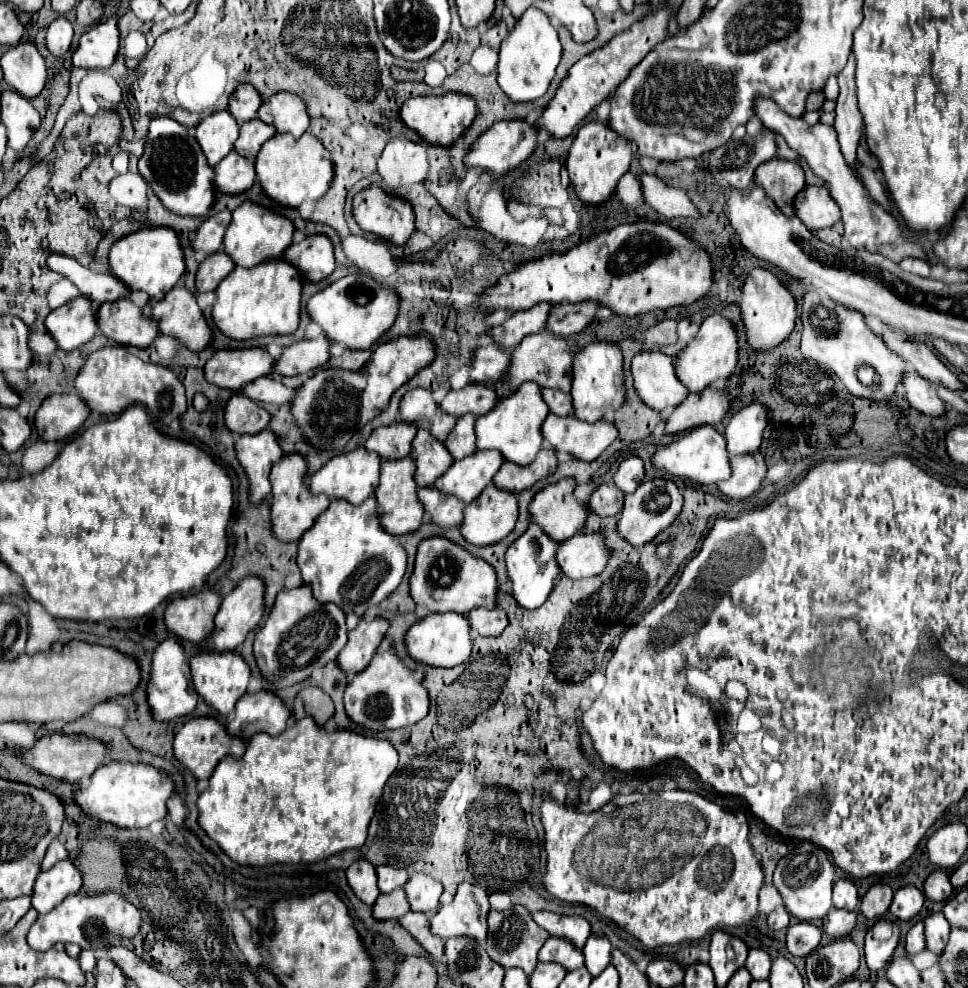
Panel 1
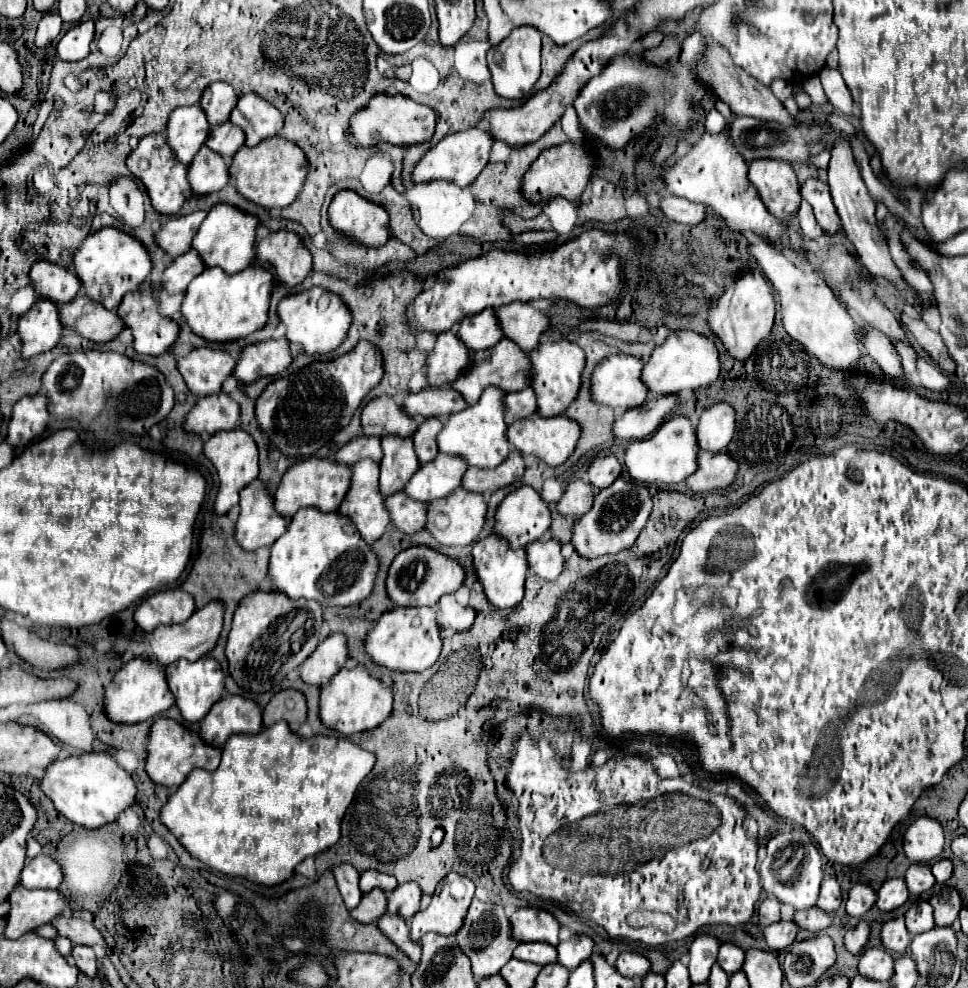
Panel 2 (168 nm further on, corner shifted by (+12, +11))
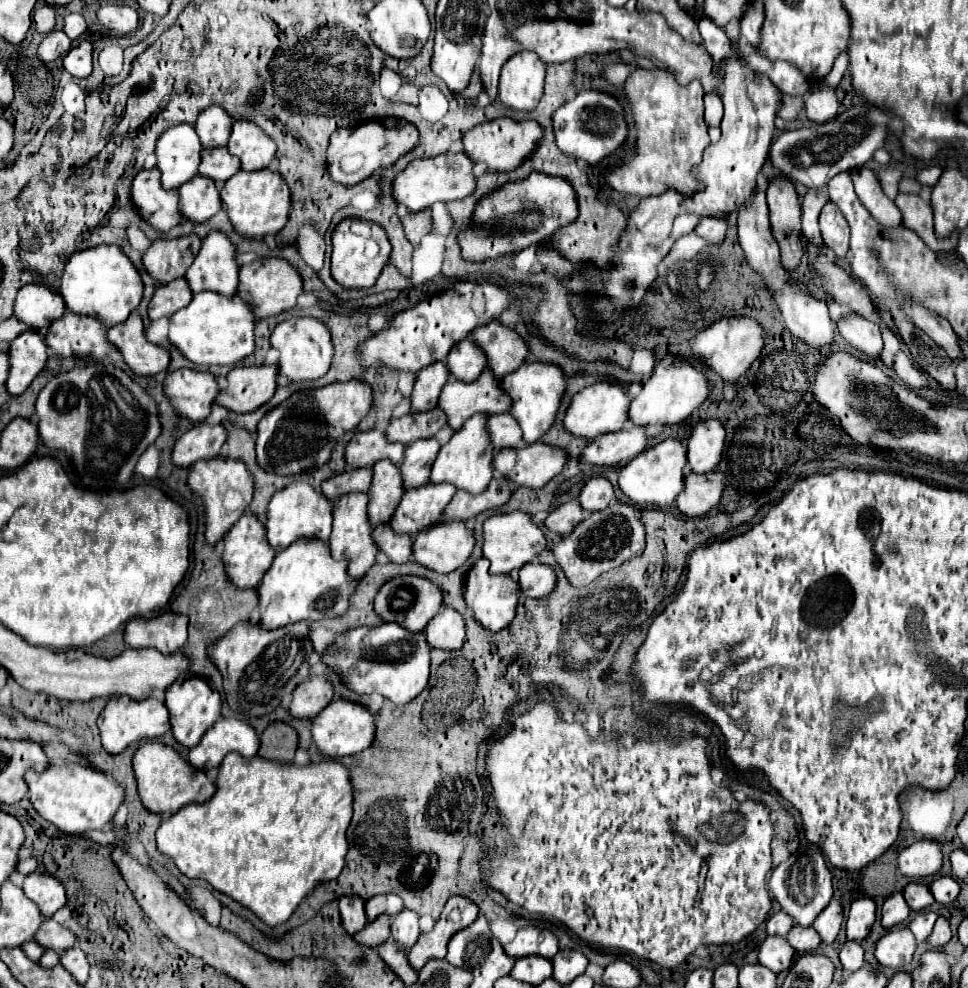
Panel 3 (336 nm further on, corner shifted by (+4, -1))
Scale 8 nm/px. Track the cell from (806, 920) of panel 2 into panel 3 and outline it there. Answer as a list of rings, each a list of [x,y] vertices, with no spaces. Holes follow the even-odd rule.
[[[795,925],[789,931],[787,941],[797,953],[811,953],[821,945],[821,939],[817,931],[813,931],[813,927],[799,927],[799,925]]]

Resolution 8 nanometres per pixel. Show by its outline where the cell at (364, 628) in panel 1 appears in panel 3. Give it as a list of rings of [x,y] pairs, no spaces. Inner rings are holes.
[[[311,677],[309,681],[297,685],[293,691],[293,701],[289,705],[291,717],[313,719],[319,715],[333,699],[333,687],[327,677]]]

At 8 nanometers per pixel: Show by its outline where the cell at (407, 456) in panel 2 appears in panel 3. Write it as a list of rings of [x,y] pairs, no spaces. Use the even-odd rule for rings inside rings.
[[[375,463],[367,505],[371,527],[379,523],[389,523],[403,493],[405,489],[401,487],[401,473],[397,471],[397,467],[393,467],[393,463]]]

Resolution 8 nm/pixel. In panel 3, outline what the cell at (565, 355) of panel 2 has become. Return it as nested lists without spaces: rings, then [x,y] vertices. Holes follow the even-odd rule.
[[[523,363],[517,371],[507,373],[501,379],[501,387],[503,391],[511,397],[511,417],[519,423],[521,431],[523,431],[523,441],[525,443],[535,443],[537,439],[541,439],[541,435],[545,435],[545,431],[549,431],[549,423],[553,423],[555,413],[559,409],[559,401],[561,395],[565,391],[565,375],[559,367],[555,365],[547,365],[547,363]]]

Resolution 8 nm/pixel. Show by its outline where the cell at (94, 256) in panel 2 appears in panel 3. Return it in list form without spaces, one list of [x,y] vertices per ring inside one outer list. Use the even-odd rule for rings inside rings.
[[[97,245],[77,251],[69,257],[57,291],[71,313],[95,317],[105,329],[109,329],[117,323],[123,323],[129,313],[137,309],[143,297],[143,283],[133,263],[117,245]]]

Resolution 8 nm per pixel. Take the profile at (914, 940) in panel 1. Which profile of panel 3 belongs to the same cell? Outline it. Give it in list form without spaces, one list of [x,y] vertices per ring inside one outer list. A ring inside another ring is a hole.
[[[893,927],[887,935],[883,935],[877,941],[875,947],[875,959],[881,967],[893,967],[901,969],[911,963],[915,953],[915,939],[913,933],[907,927]]]

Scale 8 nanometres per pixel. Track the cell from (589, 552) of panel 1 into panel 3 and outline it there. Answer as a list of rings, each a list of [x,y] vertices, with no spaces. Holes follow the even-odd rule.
[[[533,561],[533,563],[527,563],[525,567],[519,569],[517,583],[519,583],[519,589],[525,597],[539,599],[539,597],[545,597],[553,591],[555,573],[551,567]]]

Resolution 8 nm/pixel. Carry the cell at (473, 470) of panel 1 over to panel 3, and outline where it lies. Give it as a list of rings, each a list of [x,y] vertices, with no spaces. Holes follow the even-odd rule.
[[[447,483],[441,485],[423,485],[417,489],[405,491],[401,503],[397,505],[389,525],[399,535],[415,535],[433,523],[439,523],[441,511],[455,495],[453,487]]]

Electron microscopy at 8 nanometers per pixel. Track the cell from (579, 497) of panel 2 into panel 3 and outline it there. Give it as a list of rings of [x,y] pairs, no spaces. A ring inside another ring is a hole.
[[[569,501],[565,505],[559,505],[555,507],[549,515],[547,515],[547,529],[551,529],[553,533],[559,533],[561,537],[563,535],[569,535],[573,531],[573,527],[585,519],[585,513],[581,511],[581,507],[577,507],[577,501]]]

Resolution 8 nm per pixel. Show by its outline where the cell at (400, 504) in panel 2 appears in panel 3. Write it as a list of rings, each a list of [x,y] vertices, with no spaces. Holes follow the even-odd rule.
[[[389,525],[375,527],[371,535],[373,535],[373,541],[375,541],[377,549],[381,553],[385,553],[391,563],[407,563],[407,561],[411,561],[409,543],[413,543],[413,537],[397,535],[397,533],[391,531]]]

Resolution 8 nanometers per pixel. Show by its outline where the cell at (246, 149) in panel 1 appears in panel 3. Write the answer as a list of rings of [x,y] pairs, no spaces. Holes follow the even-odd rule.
[[[225,147],[201,151],[201,165],[199,165],[201,177],[213,179],[215,183],[223,183],[225,179],[233,177],[237,171],[239,171],[237,159],[231,159],[231,155],[225,151]]]

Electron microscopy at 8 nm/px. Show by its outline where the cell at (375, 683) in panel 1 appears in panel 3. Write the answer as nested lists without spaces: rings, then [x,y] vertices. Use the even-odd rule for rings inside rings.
[[[337,699],[337,701],[329,703],[329,707],[325,707],[325,711],[321,711],[321,715],[317,715],[313,719],[311,737],[313,737],[315,749],[321,755],[327,755],[327,757],[345,757],[345,755],[361,753],[375,739],[375,735],[373,735],[373,715],[359,703]]]

